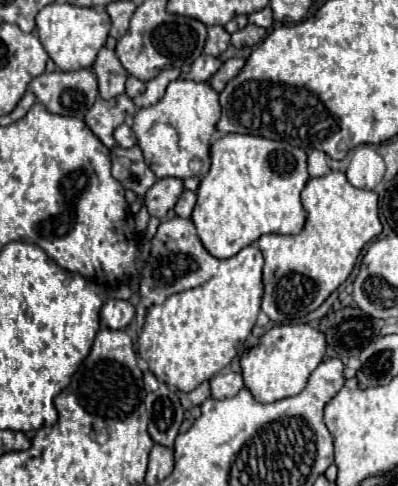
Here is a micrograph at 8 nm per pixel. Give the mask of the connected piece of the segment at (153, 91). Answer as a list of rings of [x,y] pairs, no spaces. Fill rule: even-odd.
[[[179,68],[167,69],[167,71],[159,73],[155,79],[151,79],[151,81],[147,83],[147,91],[145,91],[145,93],[143,93],[143,95],[137,95],[137,97],[133,99],[135,105],[137,105],[137,107],[149,107],[149,105],[157,103],[157,101],[163,97],[167,85],[169,85],[171,81],[175,81],[179,75],[181,75]]]

